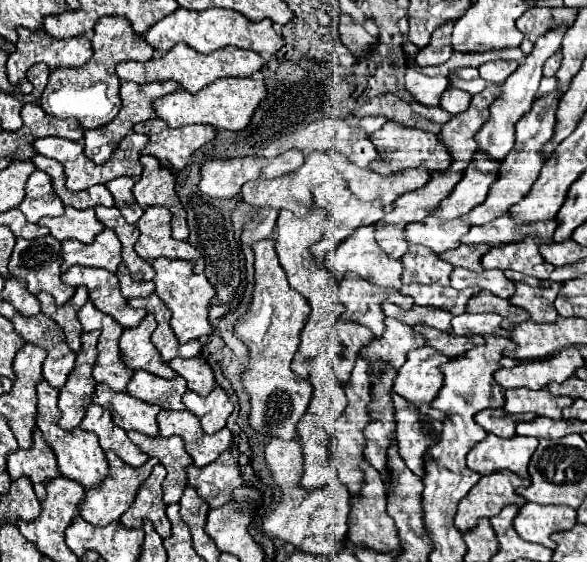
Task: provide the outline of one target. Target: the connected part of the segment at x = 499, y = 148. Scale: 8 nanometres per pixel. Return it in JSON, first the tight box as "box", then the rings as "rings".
{"box":[476,23,566,159],"rings":[[[562,23],[562,27],[546,31],[546,35],[542,35],[542,37],[538,37],[538,41],[534,43],[532,53],[526,55],[524,63],[520,63],[518,69],[502,83],[500,97],[490,105],[490,119],[476,133],[478,149],[488,153],[492,159],[504,159],[504,155],[510,151],[510,147],[514,147],[514,125],[530,111],[530,107],[536,99],[536,93],[538,93],[540,79],[542,79],[542,65],[550,55],[560,51],[564,31],[566,31],[566,23]]]}

